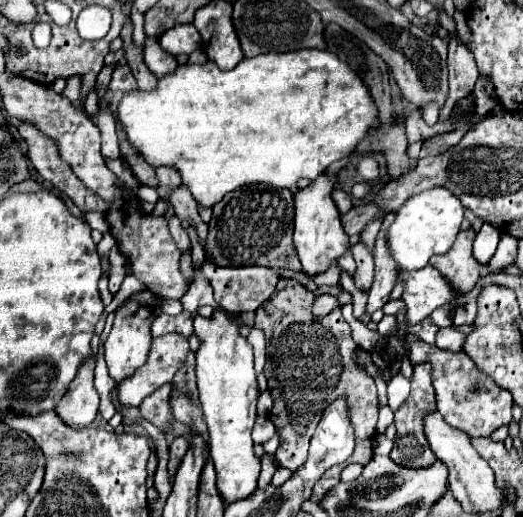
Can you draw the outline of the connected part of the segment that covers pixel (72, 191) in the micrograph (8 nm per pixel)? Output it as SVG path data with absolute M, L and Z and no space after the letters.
M23 121L23 123L19 123L19 133L21 133L21 137L27 141L27 147L29 147L29 159L31 159L31 163L33 163L33 167L37 169L37 173L45 179L45 181L49 181L55 189L59 189L61 193L67 193L69 197L71 197L71 201L83 211L83 213L87 213L87 211L103 211L103 209L109 209L109 203L107 201L103 201L101 197L97 197L95 193L91 193L83 183L81 183L81 179L71 171L71 167L59 157L59 149L57 149L57 145L55 145L55 141L51 139L51 137L47 137L45 133L41 133L35 125L31 125L29 121Z

